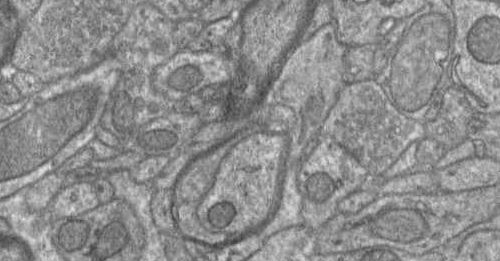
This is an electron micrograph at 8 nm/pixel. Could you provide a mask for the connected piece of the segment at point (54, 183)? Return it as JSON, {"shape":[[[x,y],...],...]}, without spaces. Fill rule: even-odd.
{"shape":[[[54,171],[33,183],[25,199],[28,208],[32,211],[50,208],[54,197],[64,187],[65,175]]]}

